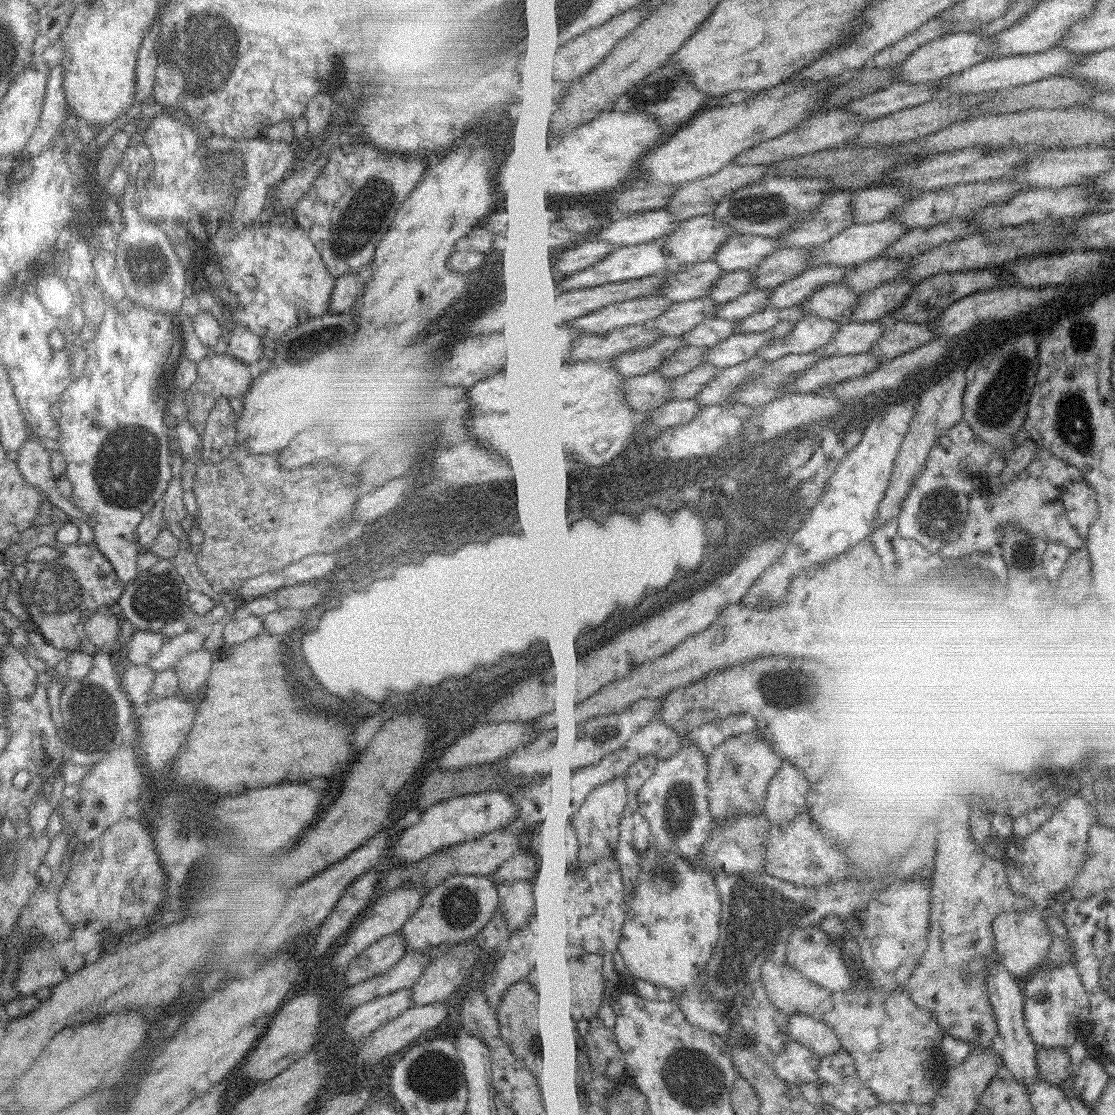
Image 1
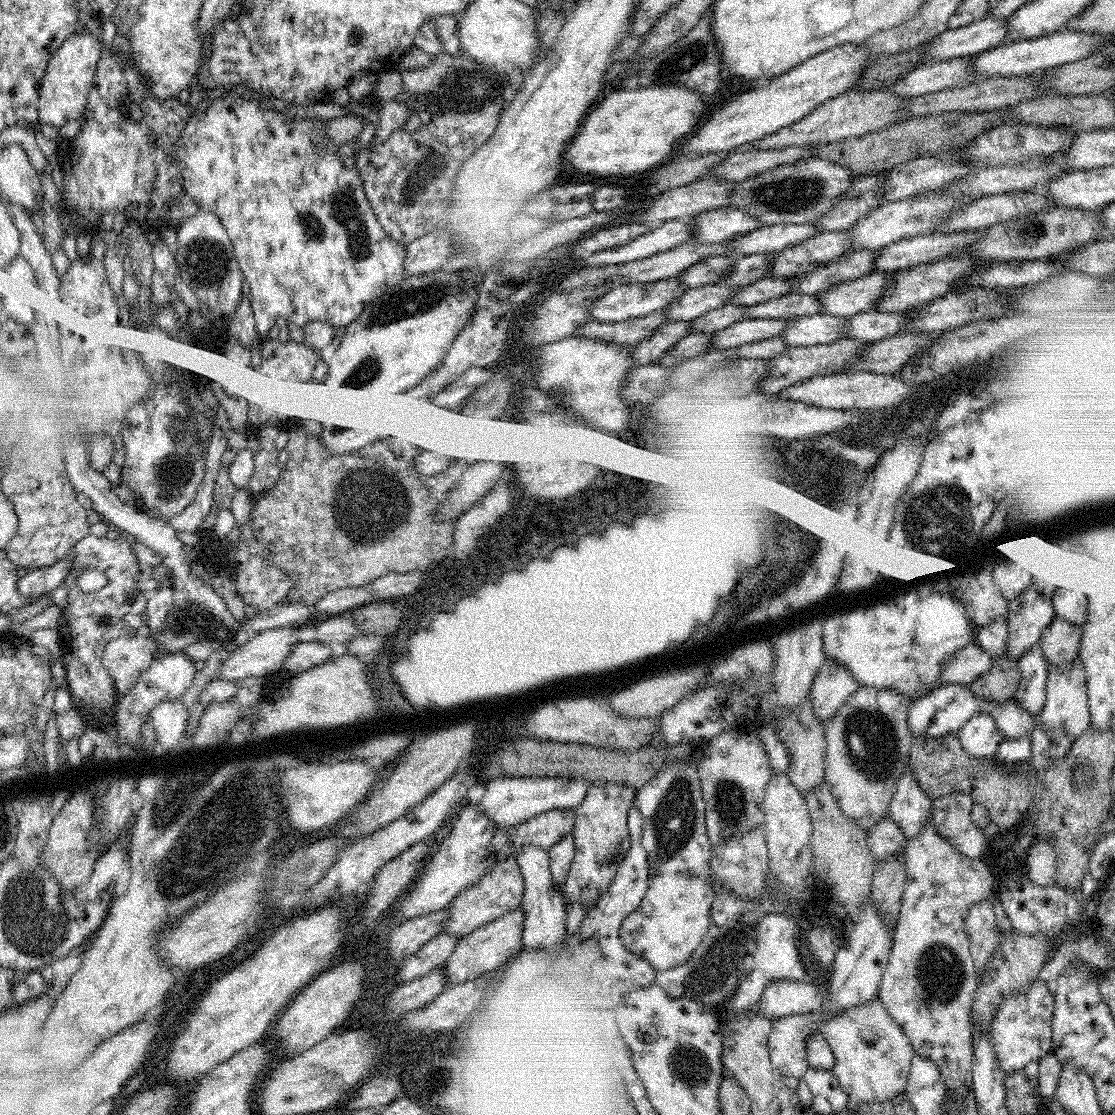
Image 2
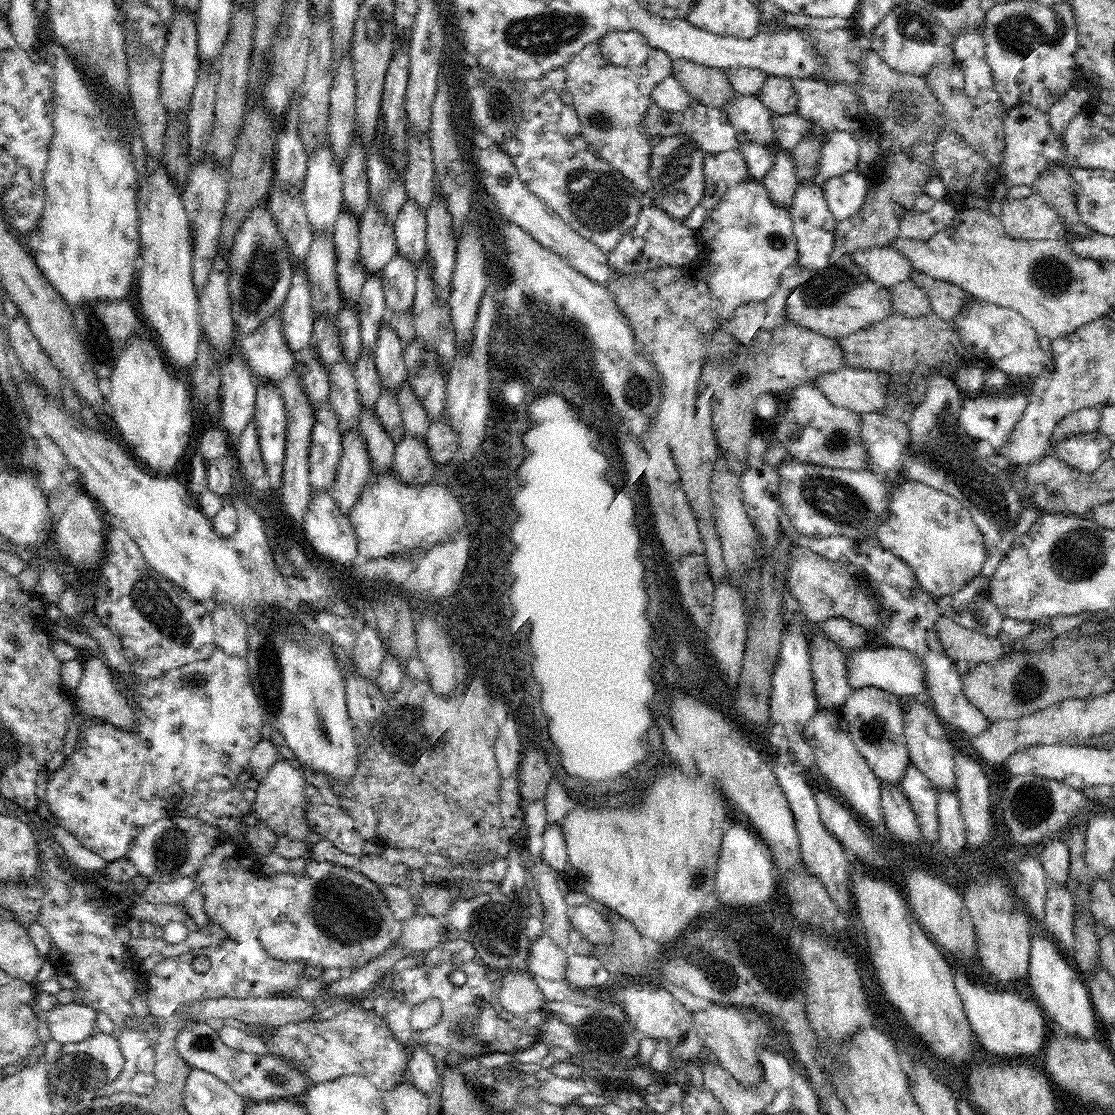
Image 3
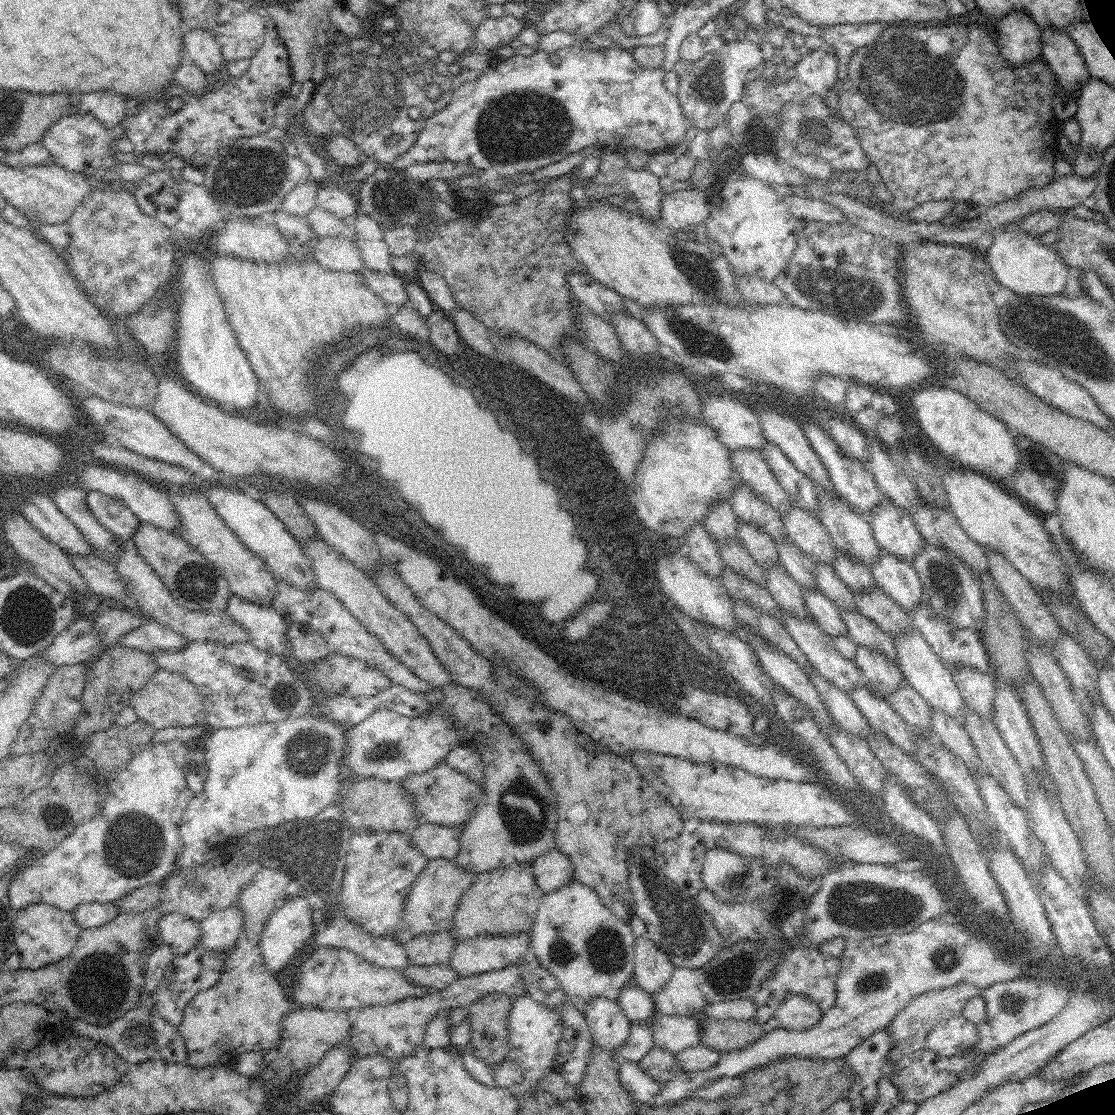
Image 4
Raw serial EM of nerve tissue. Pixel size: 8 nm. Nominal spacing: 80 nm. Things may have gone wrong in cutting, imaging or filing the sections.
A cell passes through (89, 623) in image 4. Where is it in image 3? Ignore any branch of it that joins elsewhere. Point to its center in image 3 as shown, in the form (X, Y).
(1078, 766)

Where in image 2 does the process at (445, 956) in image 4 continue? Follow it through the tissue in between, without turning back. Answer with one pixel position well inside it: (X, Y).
(885, 839)

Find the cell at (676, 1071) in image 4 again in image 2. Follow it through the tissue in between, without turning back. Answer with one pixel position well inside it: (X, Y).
(1062, 641)

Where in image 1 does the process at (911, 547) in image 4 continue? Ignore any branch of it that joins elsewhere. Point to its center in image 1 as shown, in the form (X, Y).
(695, 243)

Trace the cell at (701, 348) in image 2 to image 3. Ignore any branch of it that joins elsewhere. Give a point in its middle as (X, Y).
(387, 410)

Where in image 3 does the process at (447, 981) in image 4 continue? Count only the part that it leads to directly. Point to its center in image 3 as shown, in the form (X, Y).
(948, 299)

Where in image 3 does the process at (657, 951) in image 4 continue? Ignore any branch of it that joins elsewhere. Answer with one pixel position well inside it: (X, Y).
(721, 171)

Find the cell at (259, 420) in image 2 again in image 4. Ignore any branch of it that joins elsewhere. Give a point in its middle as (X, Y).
(614, 178)

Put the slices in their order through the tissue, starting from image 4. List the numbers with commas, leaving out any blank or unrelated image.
4, 1, 3, 2

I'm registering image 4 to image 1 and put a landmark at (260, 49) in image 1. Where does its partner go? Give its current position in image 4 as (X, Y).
(946, 141)

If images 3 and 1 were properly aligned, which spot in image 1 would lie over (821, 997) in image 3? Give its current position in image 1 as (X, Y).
(182, 946)

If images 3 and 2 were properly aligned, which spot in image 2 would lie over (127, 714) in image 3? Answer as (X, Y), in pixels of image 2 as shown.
(311, 169)

